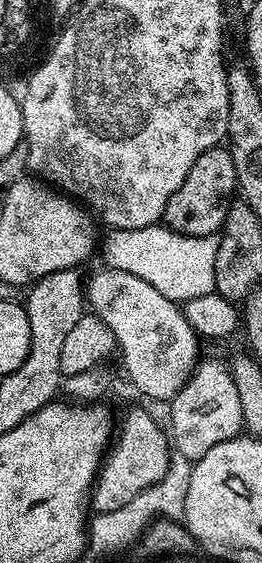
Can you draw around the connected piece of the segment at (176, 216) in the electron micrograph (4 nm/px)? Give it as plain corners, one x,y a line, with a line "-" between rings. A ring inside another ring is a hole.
227,146
212,147
194,165
190,165
190,173
186,173
186,181
178,185
178,193
170,197
164,210
163,222
171,231
192,237
215,236
223,228
228,208
234,202
237,194
236,170
234,157

